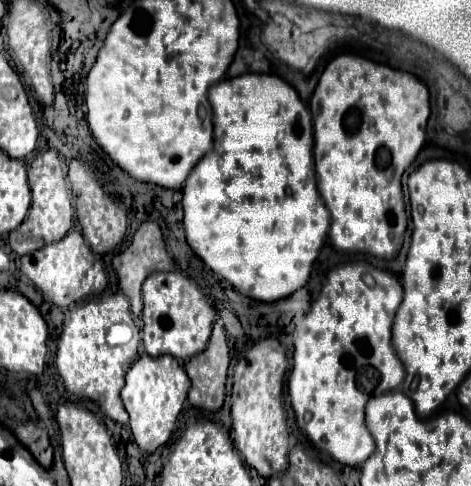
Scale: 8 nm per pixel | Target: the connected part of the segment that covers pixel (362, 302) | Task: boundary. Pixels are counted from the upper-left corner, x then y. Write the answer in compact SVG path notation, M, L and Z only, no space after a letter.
M349 262L349 264L343 264L339 268L335 268L333 272L329 272L327 276L327 282L319 294L319 298L311 304L297 336L295 336L295 350L293 350L293 370L291 370L291 376L289 376L289 400L291 400L291 406L295 410L295 418L297 418L297 424L299 428L309 436L309 440L321 448L321 450L327 450L337 462L341 464L347 464L347 466L359 466L363 464L375 450L375 440L371 436L371 432L367 430L367 424L365 424L365 404L369 398L373 396L379 396L379 394L385 394L393 388L397 388L403 378L405 378L405 368L403 368L403 362L399 360L393 344L391 344L391 328L393 328L393 320L395 320L395 314L397 314L397 308L403 300L403 286L401 286L401 280L391 274L391 272L385 272L381 268L375 268L373 264L369 262Z

